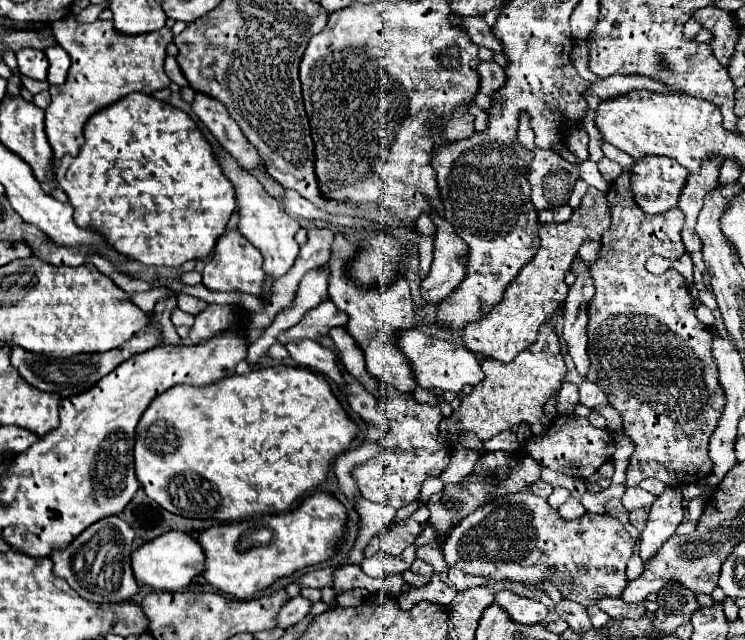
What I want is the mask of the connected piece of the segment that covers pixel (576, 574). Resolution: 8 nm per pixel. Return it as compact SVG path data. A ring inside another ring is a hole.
M512 493L504 499L486 503L468 515L448 535L442 555L450 567L468 575L480 575L490 581L518 581L528 587L550 579L548 567L570 577L574 585L560 589L566 599L590 607L600 597L620 597L626 587L626 563L632 555L634 539L622 523L606 513L586 513L580 519L566 521L544 497L532 493Z

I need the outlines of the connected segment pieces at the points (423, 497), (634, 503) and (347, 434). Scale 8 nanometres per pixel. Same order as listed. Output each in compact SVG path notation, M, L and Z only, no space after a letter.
M438 477L427 479L422 485L419 496L419 499L422 502L423 506L426 505L426 502L434 493L442 491L444 486L444 482L440 481Z
M628 487L624 497L622 497L622 505L628 509L628 511L636 511L636 509L644 509L644 507L650 507L650 503L656 499L656 495L640 489L640 487Z
M276 365L268 369L256 369L246 375L232 375L224 381L206 385L206 387L192 387L192 385L176 385L162 395L158 395L150 407L146 409L144 417L140 419L136 427L136 445L134 445L134 465L138 467L138 481L142 483L142 489L150 499L154 499L160 507L164 507L170 513L192 517L192 519L216 519L216 521L240 521L248 519L252 515L278 515L288 511L288 507L300 499L308 489L320 485L326 479L326 473L332 465L332 461L342 455L354 437L358 435L358 425L348 417L348 413L342 409L340 401L332 395L330 385L326 379L316 377L310 369L304 367L286 367Z

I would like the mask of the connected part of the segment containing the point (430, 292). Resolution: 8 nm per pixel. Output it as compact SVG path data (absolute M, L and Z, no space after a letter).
M432 213L436 225L436 243L434 243L434 261L428 277L422 281L422 297L430 305L438 305L448 297L464 279L464 265L458 263L458 257L466 253L464 241L456 237L452 225L438 213Z

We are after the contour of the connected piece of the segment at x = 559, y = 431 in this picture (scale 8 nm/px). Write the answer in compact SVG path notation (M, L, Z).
M576 415L558 417L550 425L548 433L544 433L542 437L528 439L524 445L524 453L534 457L538 463L544 463L554 471L578 479L588 479L590 475L594 475L602 463L612 461L614 451L616 451L614 437L608 429L594 427L586 417L576 417Z

